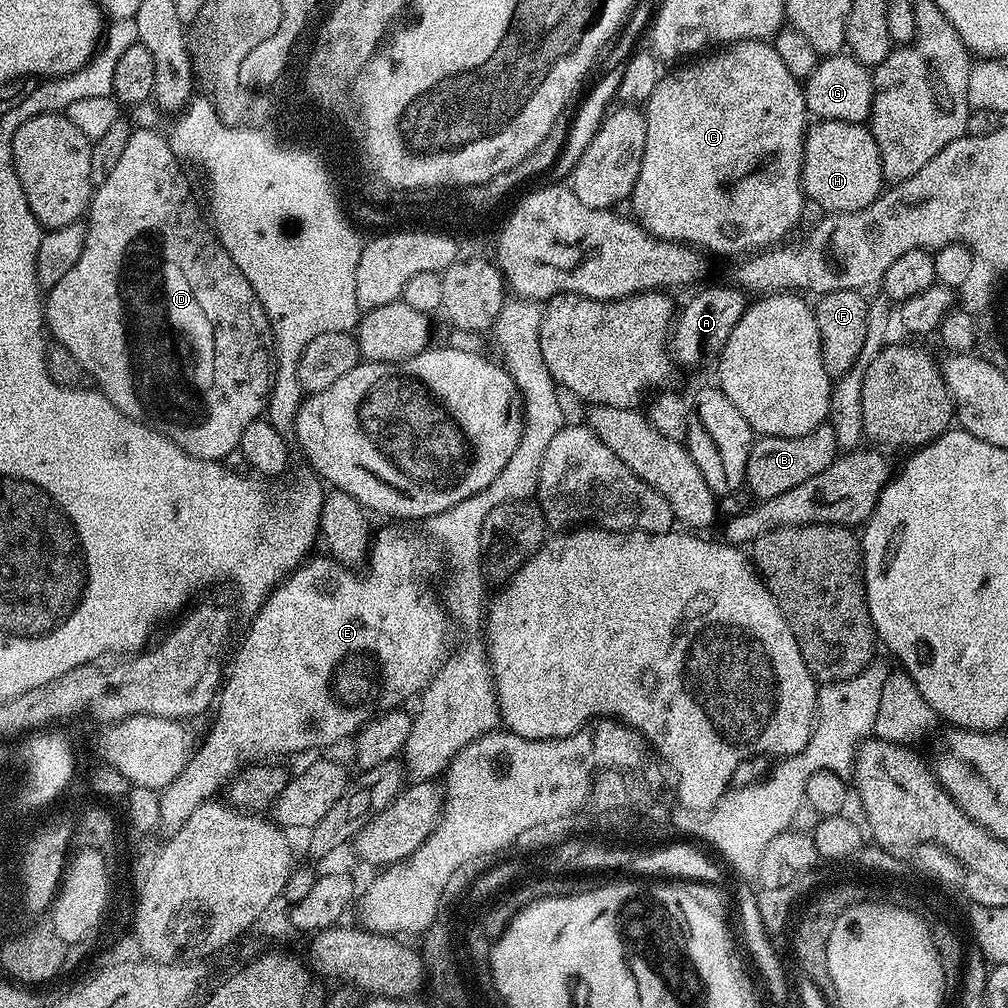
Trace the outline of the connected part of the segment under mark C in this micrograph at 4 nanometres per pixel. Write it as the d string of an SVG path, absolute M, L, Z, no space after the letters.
M740 40L737 44L721 47L700 59L673 67L676 69L669 76L668 73L661 75L646 101L646 146L645 153L642 154L641 170L630 197L633 212L631 215L650 236L656 236L659 240L673 240L675 244L686 244L708 254L713 252L716 256L739 257L753 250L779 245L785 239L783 236L799 222L800 215L804 212L804 204L806 205L800 175L804 165L804 133L810 127L810 113L804 101L801 81L796 80L790 70L786 70L782 58L778 58L778 50L763 40Z

